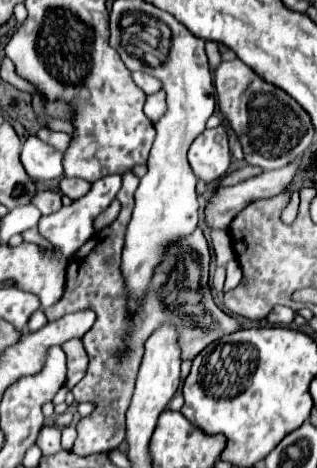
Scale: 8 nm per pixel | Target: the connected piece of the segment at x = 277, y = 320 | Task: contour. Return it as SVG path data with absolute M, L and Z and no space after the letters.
M275 306L269 314L269 322L271 322L271 326L289 326L289 324L293 324L295 316L297 316L295 310L291 310L287 306Z

